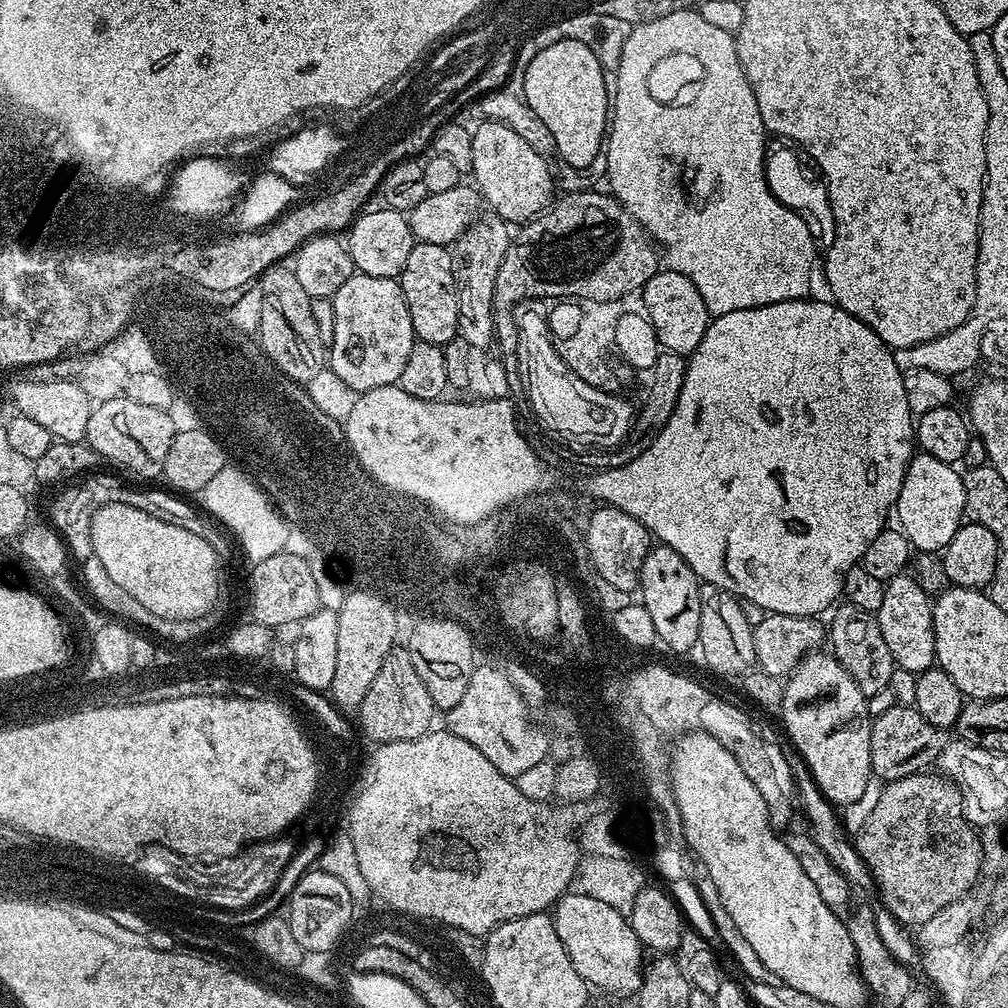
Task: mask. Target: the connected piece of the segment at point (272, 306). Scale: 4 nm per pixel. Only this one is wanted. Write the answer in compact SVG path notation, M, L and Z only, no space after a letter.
M283 263L273 264L261 273L264 279L264 337L258 341L259 348L267 356L269 365L277 368L287 379L308 382L326 364L326 340L320 337L316 325L316 312L312 309L313 297L302 290L295 271L283 268Z

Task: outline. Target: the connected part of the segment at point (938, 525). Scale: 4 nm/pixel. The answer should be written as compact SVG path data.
M917 451L909 459L902 490L896 499L894 524L916 552L943 553L965 519L964 477L956 471L953 465L938 462L938 458L925 452Z

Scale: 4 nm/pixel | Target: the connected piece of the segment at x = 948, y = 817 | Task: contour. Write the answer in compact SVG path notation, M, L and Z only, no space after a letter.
M932 770L914 772L885 783L879 794L870 818L854 838L854 845L873 876L875 891L880 894L879 903L901 924L919 926L944 906L963 901L965 894L981 879L980 867L984 864L982 836L964 816L958 786L943 774Z

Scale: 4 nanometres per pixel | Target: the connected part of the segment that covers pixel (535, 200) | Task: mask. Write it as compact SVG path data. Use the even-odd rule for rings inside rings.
M492 120L479 123L473 129L471 138L473 161L470 174L475 180L473 183L495 215L510 224L527 223L533 216L540 215L554 200L552 174L541 156L542 152L519 137L516 128L507 123L495 123Z

